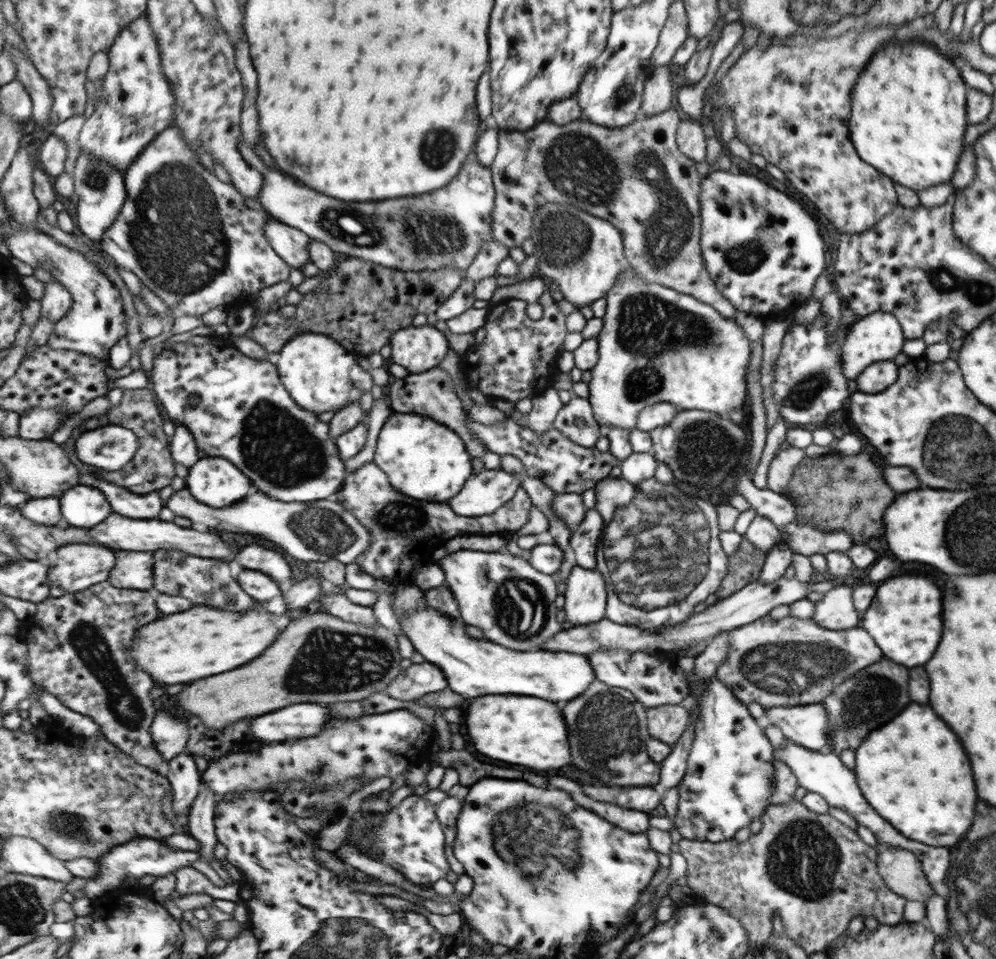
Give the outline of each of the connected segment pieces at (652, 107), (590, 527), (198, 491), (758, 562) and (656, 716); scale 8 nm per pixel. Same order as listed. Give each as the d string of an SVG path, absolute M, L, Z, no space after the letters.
M672 65L655 67L644 86L642 115L654 115L671 109L675 100L671 75Z
M592 508L587 509L582 523L573 530L569 545L574 551L578 566L587 567L588 570L596 569L596 550L604 524L606 520L603 514Z
M210 456L200 459L200 462L193 466L186 482L186 486L194 492L194 496L200 502L210 504L214 508L232 506L232 504L244 500L250 494L253 484L253 480L231 459Z
M756 547L754 554L751 555L742 554L740 550L732 554L729 558L727 577L716 590L718 600L729 598L732 594L739 593L744 586L759 580L762 577L763 565L768 552Z
M665 704L647 709L647 726L652 738L669 744L679 742L690 724L690 714L685 704Z

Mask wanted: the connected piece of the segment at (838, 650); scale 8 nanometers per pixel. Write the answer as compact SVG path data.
M768 614L750 624L733 629L729 648L728 658L717 668L717 677L731 689L740 702L745 705L758 702L764 709L820 703L848 677L880 663L883 658L882 648L862 626L848 630L828 630L812 617L796 618L790 615L776 620Z

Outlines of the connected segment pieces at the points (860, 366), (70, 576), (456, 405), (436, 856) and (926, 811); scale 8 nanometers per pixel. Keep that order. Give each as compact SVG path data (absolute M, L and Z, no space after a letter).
M882 312L871 313L869 316L855 318L854 323L848 328L847 341L842 343L843 371L853 381L875 362L884 360L893 361L904 344L903 328L900 328L898 319L894 315Z
M70 544L61 547L46 560L51 567L52 583L65 589L67 594L90 589L96 584L109 581L112 569L116 566L116 554L113 549L94 544Z
M436 367L423 373L409 373L404 378L392 378L390 381L390 407L395 412L416 413L434 418L436 422L450 427L466 443L472 458L483 458L487 448L479 441L473 430L467 425L468 411L462 407L462 401L456 393L456 386L446 371Z
M408 796L390 813L387 813L381 826L376 829L376 841L362 854L398 870L417 885L432 887L440 878L446 878L451 866L445 853L445 834L436 814L436 805L424 799L424 796Z
M912 704L896 722L882 730L873 730L855 750L859 786L863 795L879 814L906 838L928 846L951 847L968 832L976 814L976 786L970 770L970 760L956 734L934 714L932 708Z

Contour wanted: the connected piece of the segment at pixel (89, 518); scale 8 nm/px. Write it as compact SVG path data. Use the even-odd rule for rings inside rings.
M78 485L62 498L64 516L74 527L92 529L114 514L108 496L94 486Z

